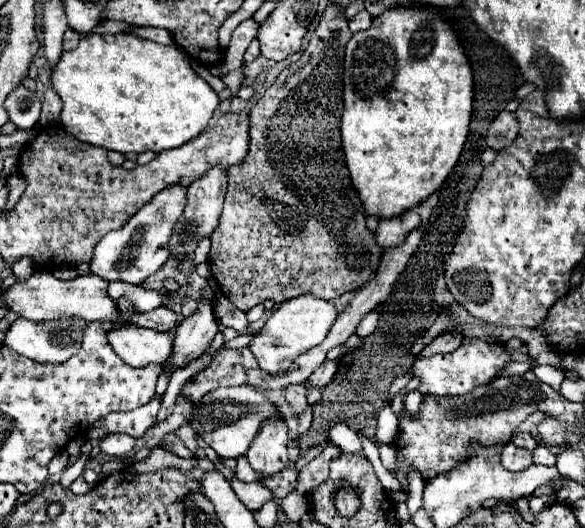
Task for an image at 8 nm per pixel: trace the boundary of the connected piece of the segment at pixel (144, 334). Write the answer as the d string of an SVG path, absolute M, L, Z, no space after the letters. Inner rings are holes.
M126 324L106 334L112 350L130 366L142 368L150 362L164 364L172 354L174 332L154 332L136 324Z

